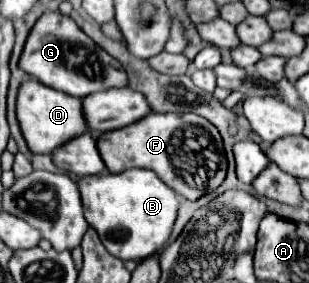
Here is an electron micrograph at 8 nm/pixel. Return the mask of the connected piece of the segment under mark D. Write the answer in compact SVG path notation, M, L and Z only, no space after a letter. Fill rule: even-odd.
M35 79L23 81L19 87L17 121L19 121L21 133L27 141L27 147L31 149L31 153L51 153L57 145L63 145L65 141L73 139L75 135L87 131L83 109L81 109L81 99L61 93L57 89L51 89Z

